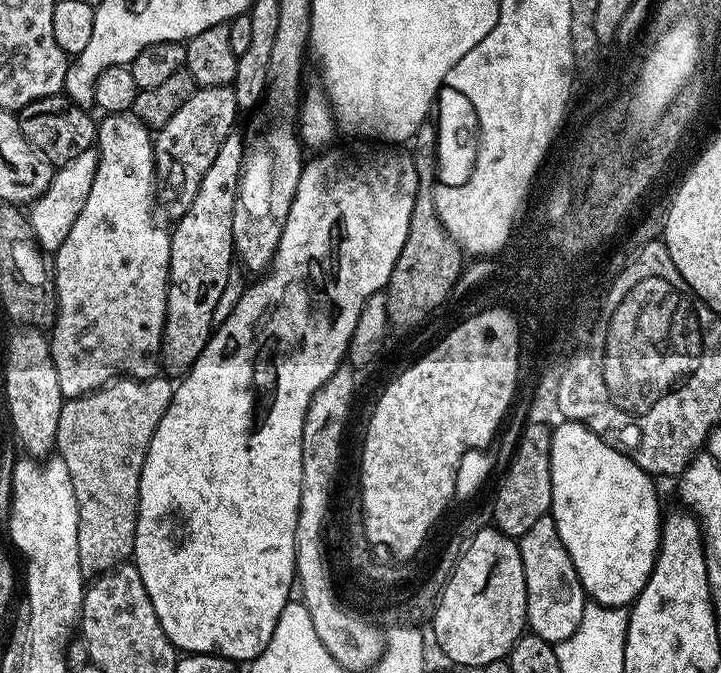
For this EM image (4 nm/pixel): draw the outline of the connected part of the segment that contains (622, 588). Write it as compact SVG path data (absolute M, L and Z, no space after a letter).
M564 420L560 425L552 428L552 441L550 442L550 482L552 483L552 507L550 514L554 518L554 526L558 526L558 538L562 538L562 546L566 546L566 554L570 554L570 562L574 562L574 570L578 570L578 578L582 582L584 591L589 601L605 604L607 608L624 608L631 605L636 595L646 586L646 582L652 573L652 567L656 561L656 555L660 553L660 525L662 523L662 511L660 512L660 500L656 497L657 481L632 461L624 452L620 452L614 446L610 446L598 434L594 434L584 424L573 420Z

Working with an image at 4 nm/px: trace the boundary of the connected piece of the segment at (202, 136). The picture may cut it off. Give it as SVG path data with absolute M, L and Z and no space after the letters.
M227 84L197 87L190 99L174 113L174 118L166 122L155 133L152 149L156 159L156 194L161 209L168 208L172 218L186 214L190 202L194 202L194 194L198 194L198 186L202 178L206 178L206 170L218 158L218 150L222 150L222 142L233 135L236 115L241 111L234 98L234 90Z

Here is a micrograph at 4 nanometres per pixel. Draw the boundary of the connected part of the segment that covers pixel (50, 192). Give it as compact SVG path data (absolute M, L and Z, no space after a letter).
M90 147L82 154L78 154L78 158L59 165L52 173L50 186L38 199L33 200L27 209L26 223L37 245L45 253L56 253L58 246L66 242L66 234L70 234L70 226L74 226L74 218L78 218L78 214L82 211L82 202L86 202L90 194L90 186L94 182L99 161L95 147Z

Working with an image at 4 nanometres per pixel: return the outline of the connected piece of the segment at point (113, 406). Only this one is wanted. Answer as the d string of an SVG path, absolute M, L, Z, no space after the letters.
M164 374L151 376L148 380L117 378L85 396L65 400L62 414L58 414L55 451L62 462L66 462L78 504L78 562L85 577L95 578L101 572L108 572L132 555L142 466L150 438L154 438L154 430L158 430L158 422L162 422L162 414L166 414L166 406L170 406L174 387L173 381L167 379L171 380Z

